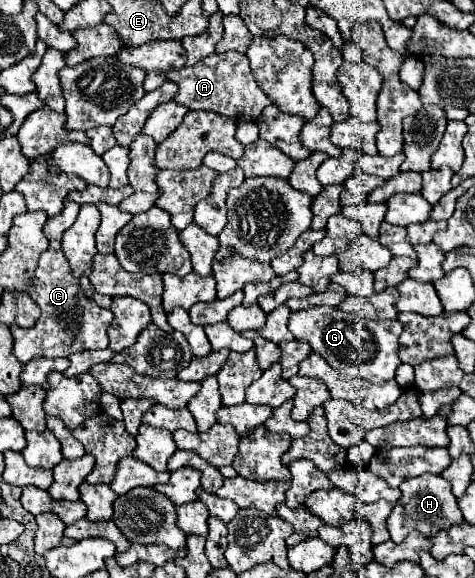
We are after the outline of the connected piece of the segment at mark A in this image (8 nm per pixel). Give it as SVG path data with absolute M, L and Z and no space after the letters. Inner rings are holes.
M214 52L212 56L200 60L200 64L168 70L166 78L178 84L178 94L174 96L178 104L184 104L190 110L212 110L234 122L254 122L262 110L272 104L268 96L258 88L246 54L240 52Z

